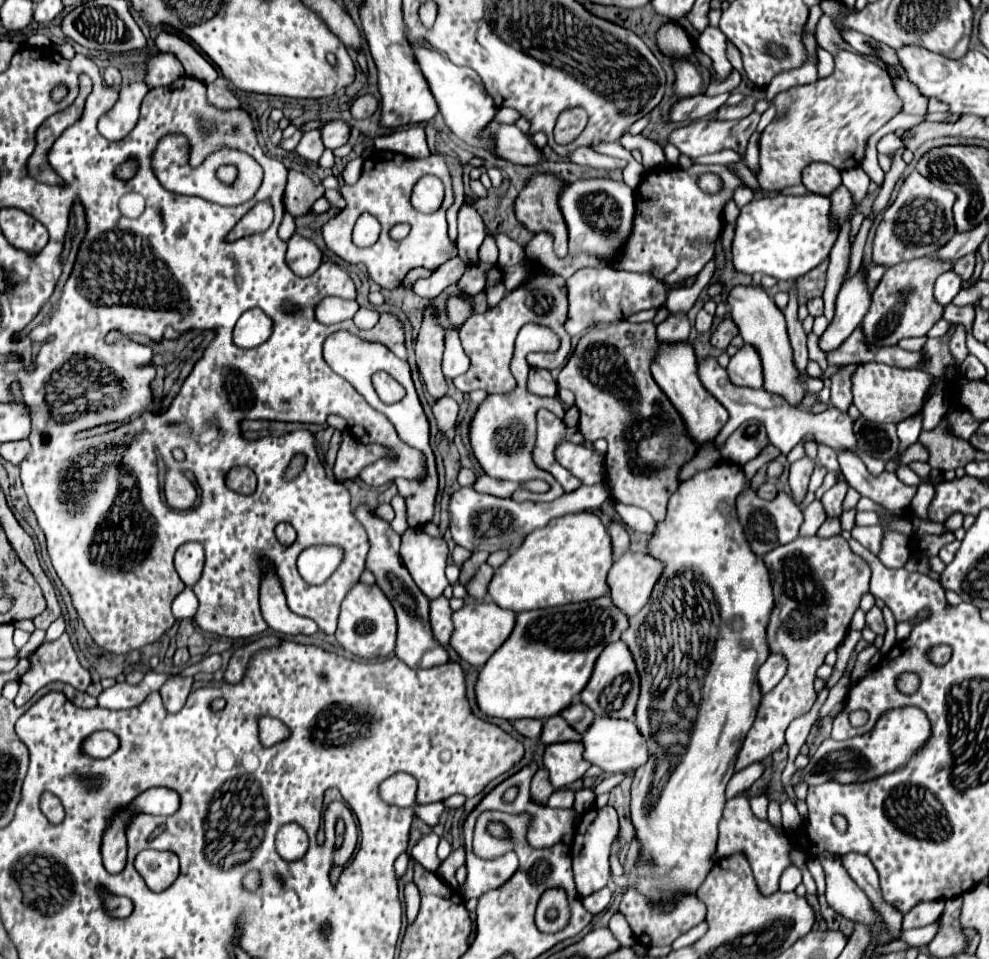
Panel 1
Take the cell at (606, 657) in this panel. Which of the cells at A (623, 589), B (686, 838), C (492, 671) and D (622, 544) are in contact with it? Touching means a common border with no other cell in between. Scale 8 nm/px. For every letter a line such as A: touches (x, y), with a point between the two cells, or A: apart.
A: apart
B: touches (638, 674)
C: touches (594, 665)
D: apart

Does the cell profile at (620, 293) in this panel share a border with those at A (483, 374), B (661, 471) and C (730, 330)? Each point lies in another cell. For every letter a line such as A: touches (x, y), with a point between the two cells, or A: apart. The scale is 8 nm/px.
A: touches (567, 308)
B: touches (602, 323)
C: apart

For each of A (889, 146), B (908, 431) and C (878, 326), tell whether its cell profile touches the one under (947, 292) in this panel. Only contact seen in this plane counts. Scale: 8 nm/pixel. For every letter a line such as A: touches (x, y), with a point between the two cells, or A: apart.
A: apart
B: apart
C: touches (933, 289)

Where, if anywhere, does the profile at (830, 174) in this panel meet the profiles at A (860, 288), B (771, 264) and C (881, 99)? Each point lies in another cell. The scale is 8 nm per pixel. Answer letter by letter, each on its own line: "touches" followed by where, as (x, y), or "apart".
A: apart
B: touches (817, 194)
C: touches (822, 162)

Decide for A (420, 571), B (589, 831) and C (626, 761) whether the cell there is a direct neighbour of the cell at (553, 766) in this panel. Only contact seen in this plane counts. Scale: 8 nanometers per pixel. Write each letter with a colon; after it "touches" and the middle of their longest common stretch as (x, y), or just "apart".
A: apart
B: apart
C: touches (583, 756)

